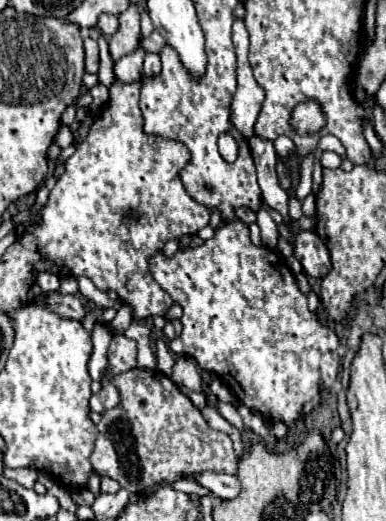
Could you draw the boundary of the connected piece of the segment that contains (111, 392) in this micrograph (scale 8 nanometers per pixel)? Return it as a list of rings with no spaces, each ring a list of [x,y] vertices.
[[[104,379],[104,381],[102,381],[102,391],[96,393],[96,395],[92,395],[90,407],[92,407],[92,411],[102,413],[102,411],[108,411],[108,409],[116,407],[118,401],[120,401],[120,397],[118,397],[116,387],[114,387],[110,381]]]

